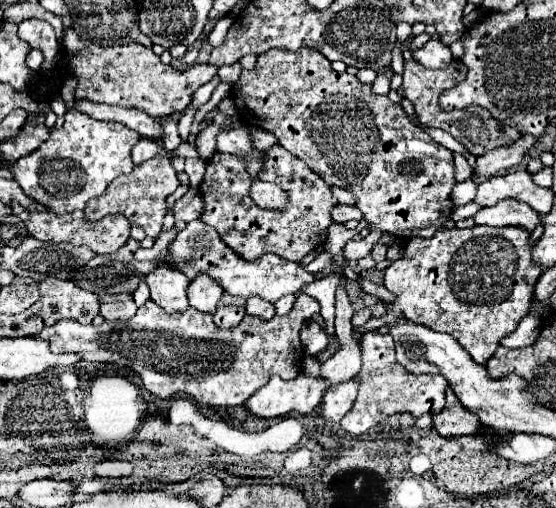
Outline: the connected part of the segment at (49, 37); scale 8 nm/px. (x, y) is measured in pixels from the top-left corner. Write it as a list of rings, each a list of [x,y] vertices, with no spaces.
[[[25,19],[19,23],[19,37],[27,41],[33,49],[41,49],[45,59],[51,59],[51,61],[57,59],[59,43],[49,23],[39,21],[39,19]]]

